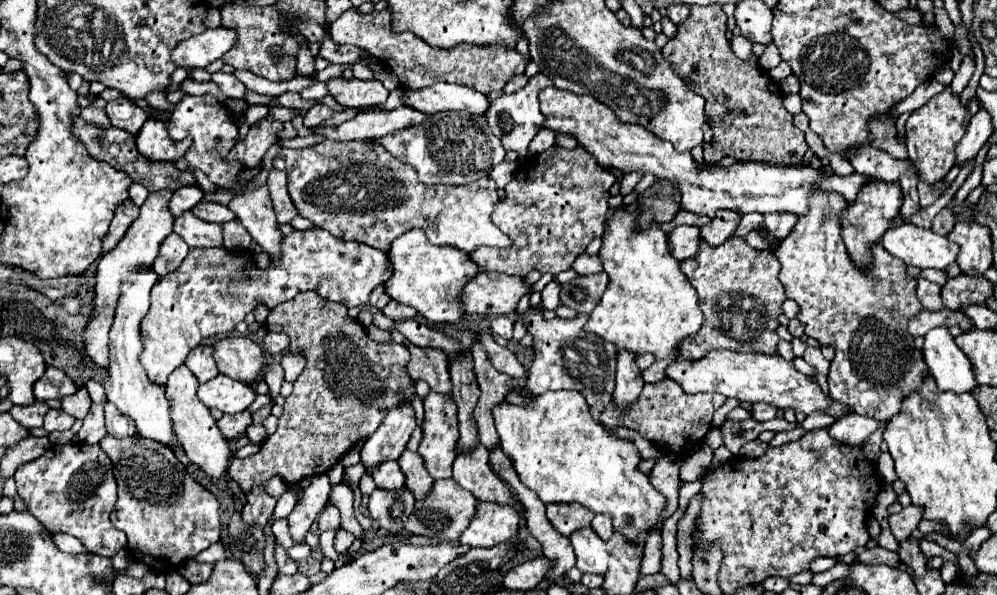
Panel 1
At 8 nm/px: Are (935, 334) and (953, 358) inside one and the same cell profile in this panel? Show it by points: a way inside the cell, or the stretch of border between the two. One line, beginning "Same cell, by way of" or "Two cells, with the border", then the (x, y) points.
Same cell, by way of (943, 349)

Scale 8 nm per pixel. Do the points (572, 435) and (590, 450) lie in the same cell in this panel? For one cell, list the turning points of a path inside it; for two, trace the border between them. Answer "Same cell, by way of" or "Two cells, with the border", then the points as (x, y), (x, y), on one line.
Same cell, by way of (582, 442)

